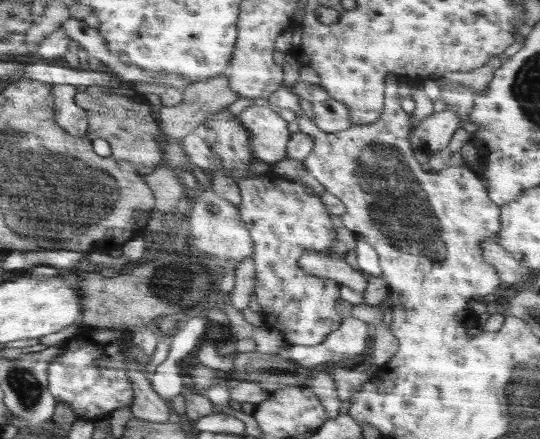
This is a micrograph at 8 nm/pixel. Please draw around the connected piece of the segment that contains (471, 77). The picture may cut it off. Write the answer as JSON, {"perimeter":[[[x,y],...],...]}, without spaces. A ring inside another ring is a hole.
{"perimeter":[[[502,53],[491,57],[485,65],[470,70],[469,72],[446,72],[439,78],[436,78],[436,85],[441,89],[443,86],[456,83],[465,85],[470,89],[473,89],[475,93],[485,92],[495,70],[497,70],[505,61],[505,56]]]}

